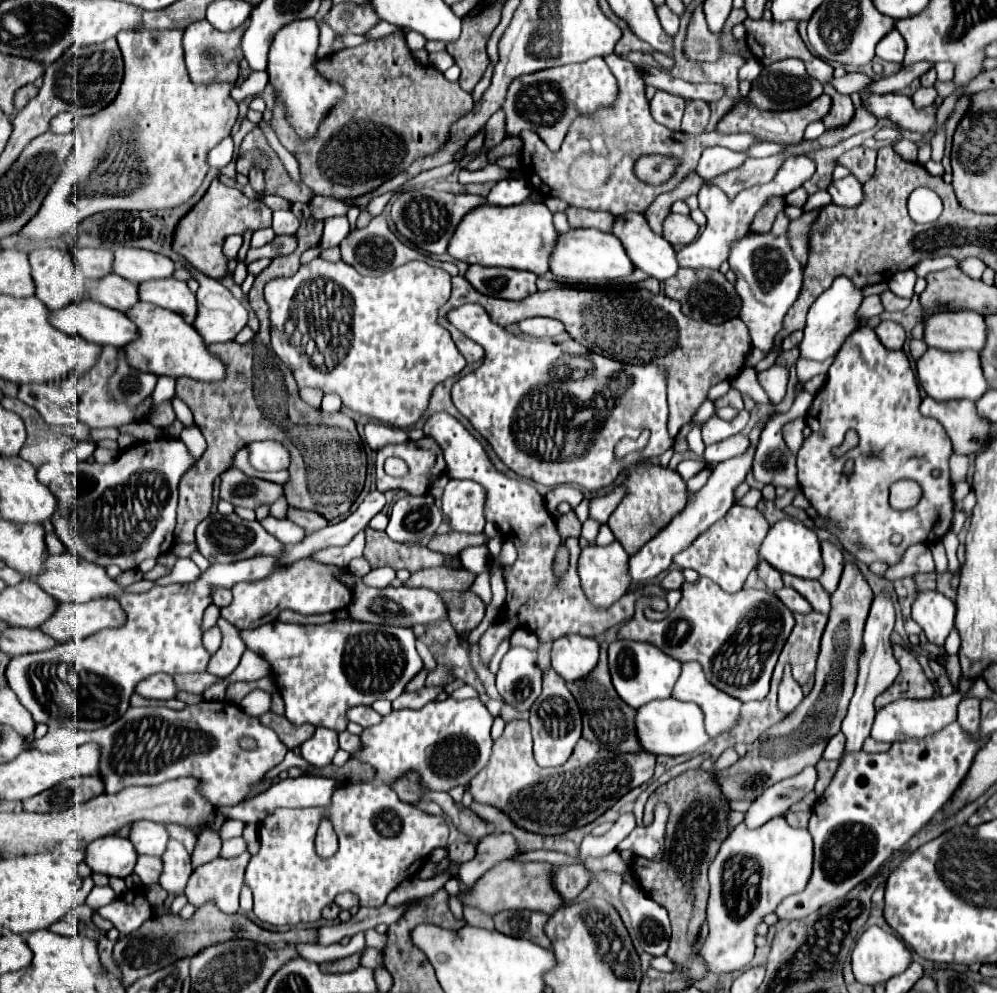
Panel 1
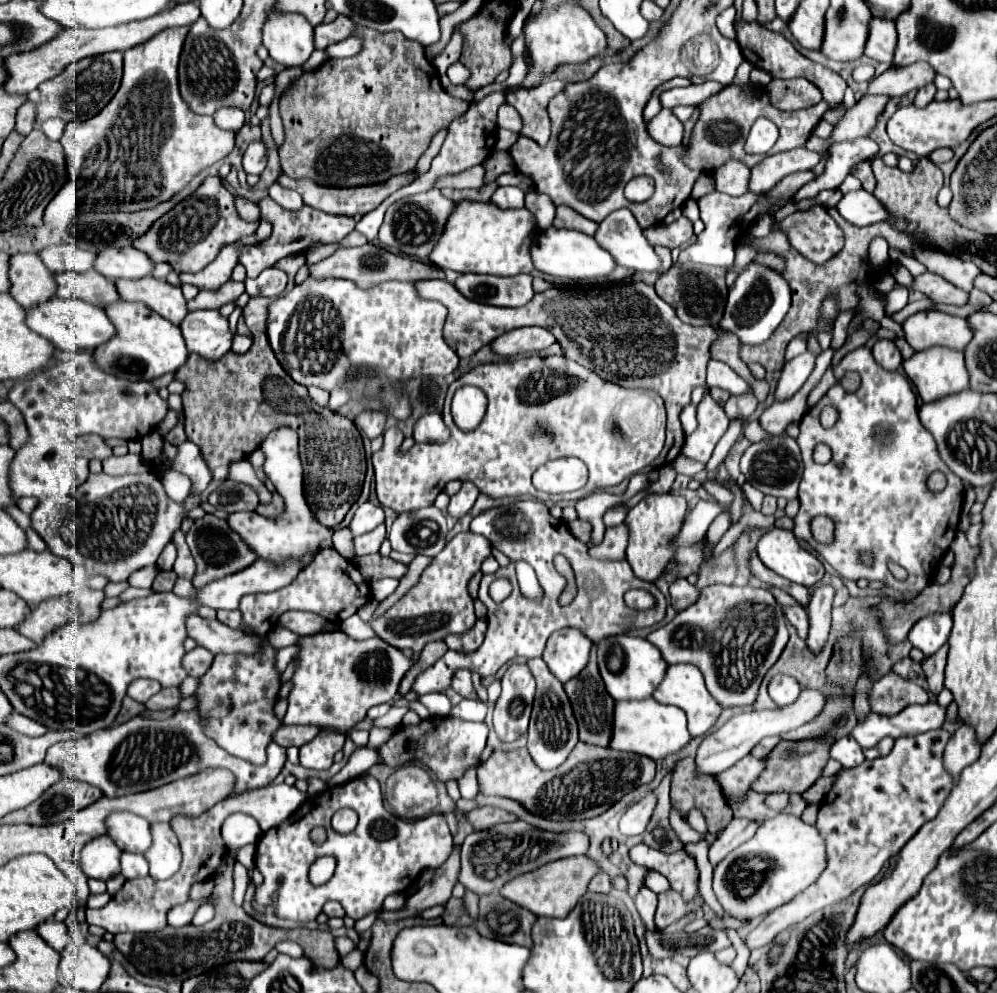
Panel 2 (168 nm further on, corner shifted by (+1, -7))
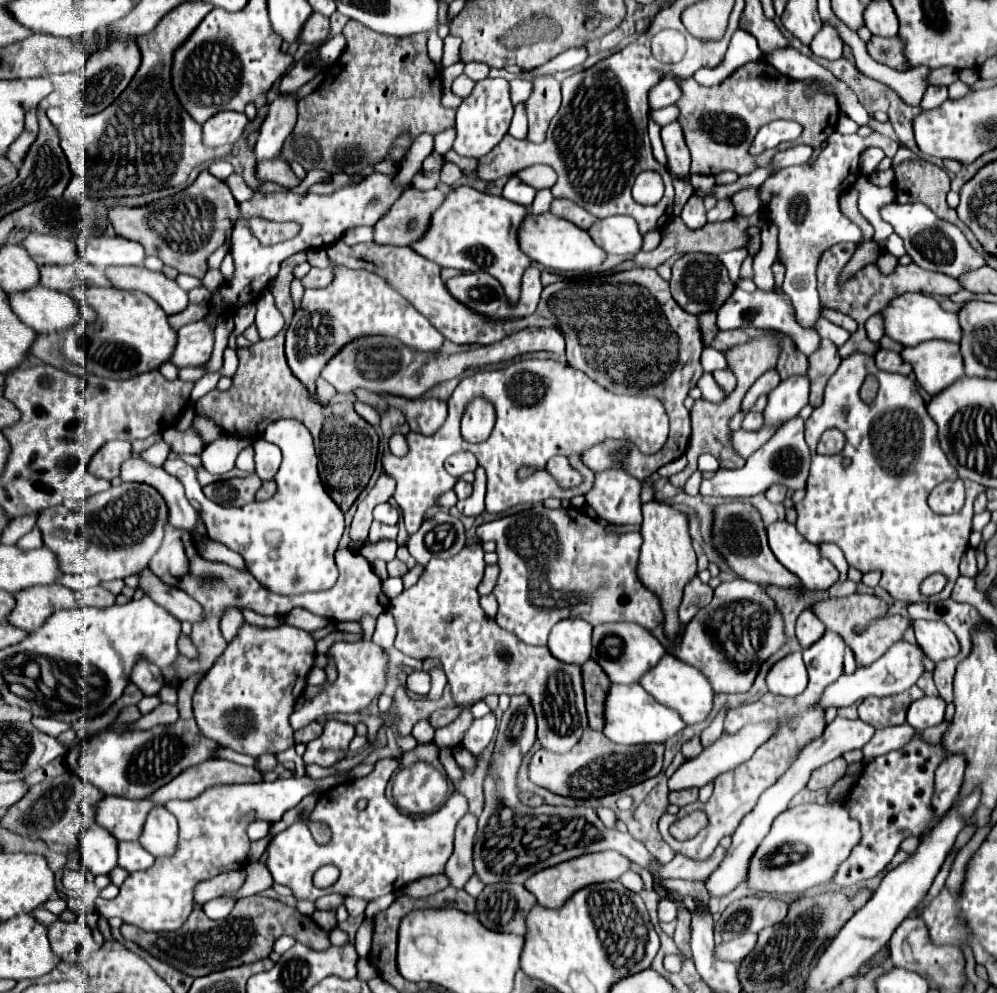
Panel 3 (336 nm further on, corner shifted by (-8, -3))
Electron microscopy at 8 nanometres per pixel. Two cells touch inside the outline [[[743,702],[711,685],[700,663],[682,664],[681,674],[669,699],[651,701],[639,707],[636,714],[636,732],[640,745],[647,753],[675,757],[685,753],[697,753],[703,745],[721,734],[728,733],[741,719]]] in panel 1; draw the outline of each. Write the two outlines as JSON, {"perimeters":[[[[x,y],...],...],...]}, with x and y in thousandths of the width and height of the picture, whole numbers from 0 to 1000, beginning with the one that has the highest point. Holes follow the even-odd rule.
{"perimeters":[[[[693,666],[684,669],[683,679],[681,679],[681,684],[677,688],[674,701],[680,704],[680,706],[694,707],[694,709],[699,709],[703,713],[706,719],[706,730],[710,742],[719,743],[723,739],[730,738],[743,724],[745,707],[713,690],[709,683],[707,683],[705,674],[700,667]]],[[[675,701],[641,712],[638,719],[638,737],[642,750],[654,760],[677,762],[687,758],[699,758],[705,750],[713,746],[707,735],[703,713],[694,707],[680,706]]]]}

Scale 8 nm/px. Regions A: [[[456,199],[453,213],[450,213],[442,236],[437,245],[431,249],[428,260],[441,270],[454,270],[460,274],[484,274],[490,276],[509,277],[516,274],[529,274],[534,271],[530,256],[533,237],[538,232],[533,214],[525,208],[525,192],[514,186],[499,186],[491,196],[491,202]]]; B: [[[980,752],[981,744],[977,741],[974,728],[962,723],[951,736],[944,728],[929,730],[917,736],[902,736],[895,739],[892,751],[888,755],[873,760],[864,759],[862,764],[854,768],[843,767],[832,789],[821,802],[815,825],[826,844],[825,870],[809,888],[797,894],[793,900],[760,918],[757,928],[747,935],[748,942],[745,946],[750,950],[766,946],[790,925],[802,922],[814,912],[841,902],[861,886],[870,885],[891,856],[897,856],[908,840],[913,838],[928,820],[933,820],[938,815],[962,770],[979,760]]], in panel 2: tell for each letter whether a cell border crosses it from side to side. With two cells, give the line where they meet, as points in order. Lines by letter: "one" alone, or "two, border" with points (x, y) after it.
A: two, border (490, 202), (503, 208), (524, 207)
B: two, border (950, 736), (943, 748), (941, 758), (943, 767), (955, 780)

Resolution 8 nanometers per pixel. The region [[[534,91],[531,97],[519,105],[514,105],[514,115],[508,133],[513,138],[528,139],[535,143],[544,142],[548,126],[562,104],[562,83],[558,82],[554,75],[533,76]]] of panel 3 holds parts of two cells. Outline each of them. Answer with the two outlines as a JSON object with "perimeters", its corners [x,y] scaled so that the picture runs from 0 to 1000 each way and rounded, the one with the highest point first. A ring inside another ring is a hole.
{"perimeters":[[[[556,76],[535,77],[536,92],[526,104],[530,119],[529,140],[546,143],[550,127],[564,105],[564,84]]],[[[526,104],[516,106],[516,116],[510,134],[515,139],[529,140],[530,119],[526,110]]]]}

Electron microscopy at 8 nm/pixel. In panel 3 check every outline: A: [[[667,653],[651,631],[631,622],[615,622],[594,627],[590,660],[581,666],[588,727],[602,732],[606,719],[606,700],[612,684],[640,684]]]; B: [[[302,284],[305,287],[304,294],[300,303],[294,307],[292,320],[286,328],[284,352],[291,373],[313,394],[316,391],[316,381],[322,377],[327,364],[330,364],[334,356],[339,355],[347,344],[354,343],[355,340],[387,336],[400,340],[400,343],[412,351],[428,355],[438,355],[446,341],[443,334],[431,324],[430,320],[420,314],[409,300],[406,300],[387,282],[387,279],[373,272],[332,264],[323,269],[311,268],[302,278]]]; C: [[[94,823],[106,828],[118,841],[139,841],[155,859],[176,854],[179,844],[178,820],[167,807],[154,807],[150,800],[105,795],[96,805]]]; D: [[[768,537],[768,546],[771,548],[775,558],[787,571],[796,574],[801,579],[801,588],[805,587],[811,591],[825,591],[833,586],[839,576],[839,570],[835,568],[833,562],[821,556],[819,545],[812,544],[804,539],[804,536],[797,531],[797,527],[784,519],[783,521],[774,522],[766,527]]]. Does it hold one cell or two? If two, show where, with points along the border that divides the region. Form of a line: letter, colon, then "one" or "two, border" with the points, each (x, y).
A: two, border (590, 659), (592, 658), (598, 663), (612, 683)
B: two, border (335, 266), (335, 274), (327, 285), (320, 288), (305, 289)
C: two, border (154, 807), (146, 815), (141, 834), (138, 838), (139, 840)
D: one

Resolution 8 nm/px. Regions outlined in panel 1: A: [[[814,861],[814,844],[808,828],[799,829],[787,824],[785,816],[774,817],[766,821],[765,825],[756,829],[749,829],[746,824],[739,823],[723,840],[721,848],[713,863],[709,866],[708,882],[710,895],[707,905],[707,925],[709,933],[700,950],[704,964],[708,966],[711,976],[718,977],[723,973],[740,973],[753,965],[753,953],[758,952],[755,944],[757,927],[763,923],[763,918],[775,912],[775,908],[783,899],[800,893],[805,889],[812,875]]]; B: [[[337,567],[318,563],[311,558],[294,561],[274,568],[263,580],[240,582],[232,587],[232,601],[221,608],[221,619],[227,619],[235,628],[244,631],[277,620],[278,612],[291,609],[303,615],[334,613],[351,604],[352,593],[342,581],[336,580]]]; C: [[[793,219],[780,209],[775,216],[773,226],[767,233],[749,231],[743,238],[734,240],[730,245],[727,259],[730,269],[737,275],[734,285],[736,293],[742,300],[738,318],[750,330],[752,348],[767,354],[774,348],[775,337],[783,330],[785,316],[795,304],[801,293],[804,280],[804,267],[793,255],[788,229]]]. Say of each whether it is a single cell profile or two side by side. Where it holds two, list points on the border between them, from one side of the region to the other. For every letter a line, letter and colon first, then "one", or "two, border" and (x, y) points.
A: one
B: one
C: one

